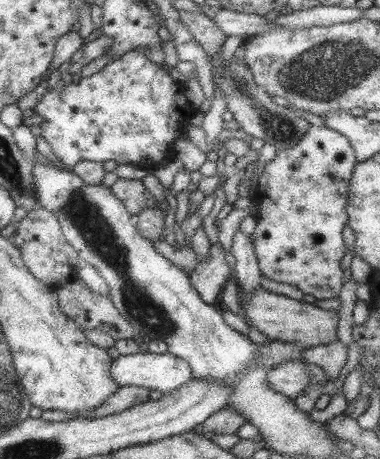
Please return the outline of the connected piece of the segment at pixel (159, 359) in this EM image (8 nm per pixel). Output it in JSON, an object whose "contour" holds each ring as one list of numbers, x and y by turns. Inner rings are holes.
{"contour":[[167,352,120,356,113,360,109,371,118,388,136,386,160,394,172,392,192,379,190,367]]}

